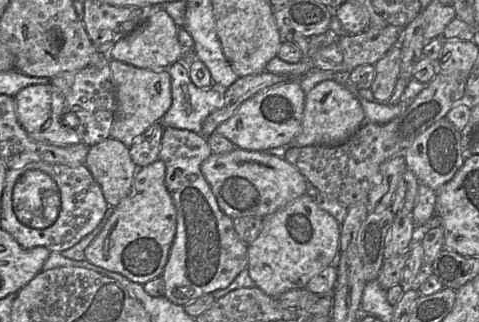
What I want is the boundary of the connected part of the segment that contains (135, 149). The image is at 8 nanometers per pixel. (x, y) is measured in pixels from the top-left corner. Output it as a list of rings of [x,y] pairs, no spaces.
[[[157,121],[139,135],[129,147],[130,156],[138,168],[150,165],[160,159],[163,130],[163,125]]]

